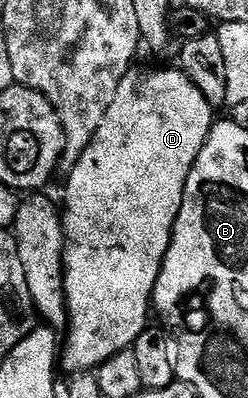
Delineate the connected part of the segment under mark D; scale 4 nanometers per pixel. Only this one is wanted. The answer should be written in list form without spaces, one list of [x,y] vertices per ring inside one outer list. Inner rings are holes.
[[[133,68],[124,76],[122,83],[118,83],[118,91],[114,91],[114,99],[110,103],[110,107],[106,111],[106,115],[102,119],[94,139],[90,139],[90,147],[86,147],[86,151],[82,151],[82,159],[78,159],[76,166],[67,174],[68,186],[64,189],[64,205],[62,201],[62,220],[64,222],[64,298],[68,301],[69,324],[66,330],[68,346],[65,349],[63,346],[62,349],[62,369],[64,365],[66,374],[73,375],[99,369],[102,363],[106,363],[106,359],[118,355],[118,351],[135,345],[138,335],[144,333],[146,326],[149,324],[148,313],[150,317],[152,292],[156,286],[156,280],[160,274],[166,251],[170,247],[172,228],[176,222],[176,216],[182,207],[182,195],[186,187],[186,179],[194,167],[197,155],[200,154],[202,147],[206,143],[208,133],[212,130],[214,124],[212,113],[214,113],[213,106],[208,104],[208,101],[202,95],[202,91],[198,91],[198,87],[194,87],[194,83],[190,83],[188,76],[180,72],[179,68]]]

